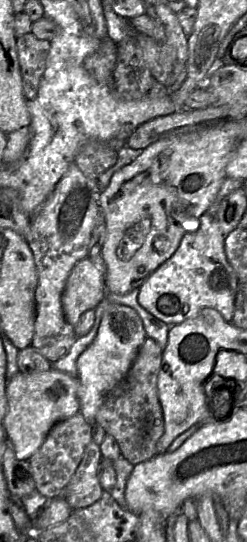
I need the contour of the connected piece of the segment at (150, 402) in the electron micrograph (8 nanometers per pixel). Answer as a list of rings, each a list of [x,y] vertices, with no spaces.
[[[146,337],[126,377],[110,393],[96,414],[96,423],[116,439],[122,456],[133,465],[155,457],[157,444],[165,433],[164,413],[158,392],[161,363],[161,348],[155,340]]]

